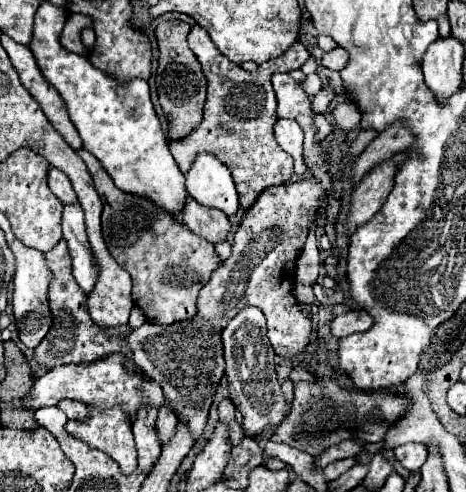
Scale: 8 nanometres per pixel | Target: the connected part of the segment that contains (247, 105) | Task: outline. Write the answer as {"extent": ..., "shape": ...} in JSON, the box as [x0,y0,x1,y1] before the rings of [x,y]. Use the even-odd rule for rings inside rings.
{"extent":[170,25,310,211],"shape":[[[194,25],[190,29],[188,43],[190,43],[192,53],[198,57],[202,65],[204,77],[208,79],[208,99],[204,105],[202,123],[194,131],[190,131],[186,137],[170,143],[172,157],[176,159],[180,171],[186,173],[198,151],[214,153],[230,169],[238,195],[240,195],[240,207],[246,211],[246,207],[250,207],[250,203],[260,195],[262,189],[270,185],[282,185],[294,174],[293,158],[280,149],[274,137],[276,95],[270,83],[270,77],[277,72],[289,73],[300,69],[309,59],[310,53],[298,41],[292,45],[292,51],[286,51],[278,59],[262,63],[258,71],[248,73],[240,65],[224,57],[214,47],[208,33],[200,25]]]}

